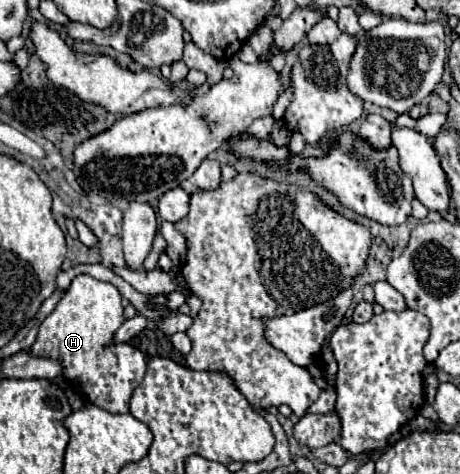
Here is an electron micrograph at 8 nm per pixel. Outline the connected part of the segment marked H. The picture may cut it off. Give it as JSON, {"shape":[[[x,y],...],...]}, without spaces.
{"shape":[[[77,275],[55,311],[39,325],[37,341],[31,345],[33,357],[59,359],[63,377],[71,381],[87,399],[109,413],[127,413],[135,387],[143,381],[147,361],[145,355],[130,343],[113,343],[115,331],[123,323],[121,293],[115,285]]]}

